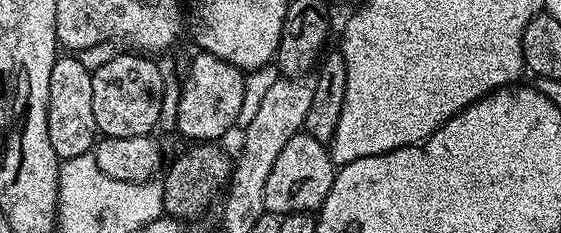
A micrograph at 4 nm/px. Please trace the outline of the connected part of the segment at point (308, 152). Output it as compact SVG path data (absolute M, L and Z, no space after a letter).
M304 133L291 137L291 141L283 145L271 174L267 177L267 185L263 189L266 212L282 217L304 211L320 212L327 193L331 193L334 174L335 164L329 157L326 144Z

